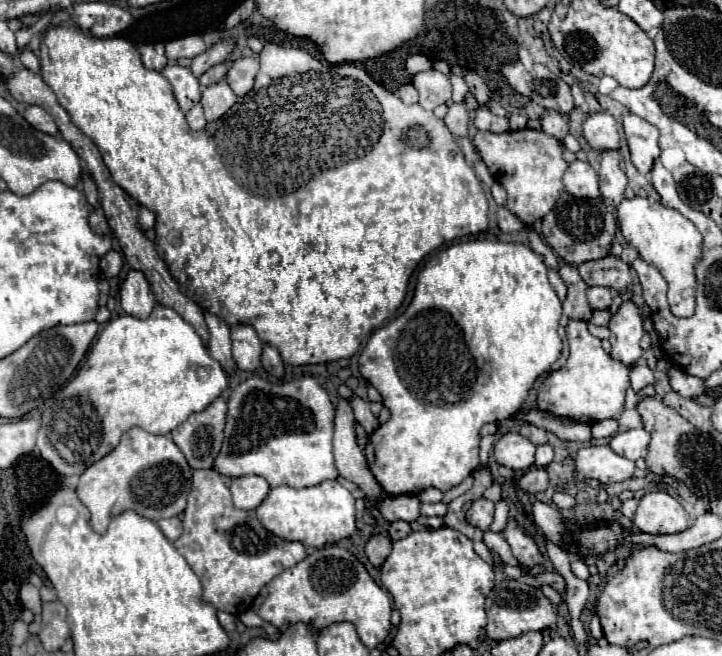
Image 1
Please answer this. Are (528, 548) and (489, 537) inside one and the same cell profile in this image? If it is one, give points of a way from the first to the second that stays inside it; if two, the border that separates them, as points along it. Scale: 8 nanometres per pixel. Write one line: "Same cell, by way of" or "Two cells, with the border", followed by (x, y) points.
Two cells, with the border (501, 534), (501, 536), (508, 542), (508, 545), (510, 545), (514, 557), (516, 557), (516, 559), (520, 561), (521, 566)

